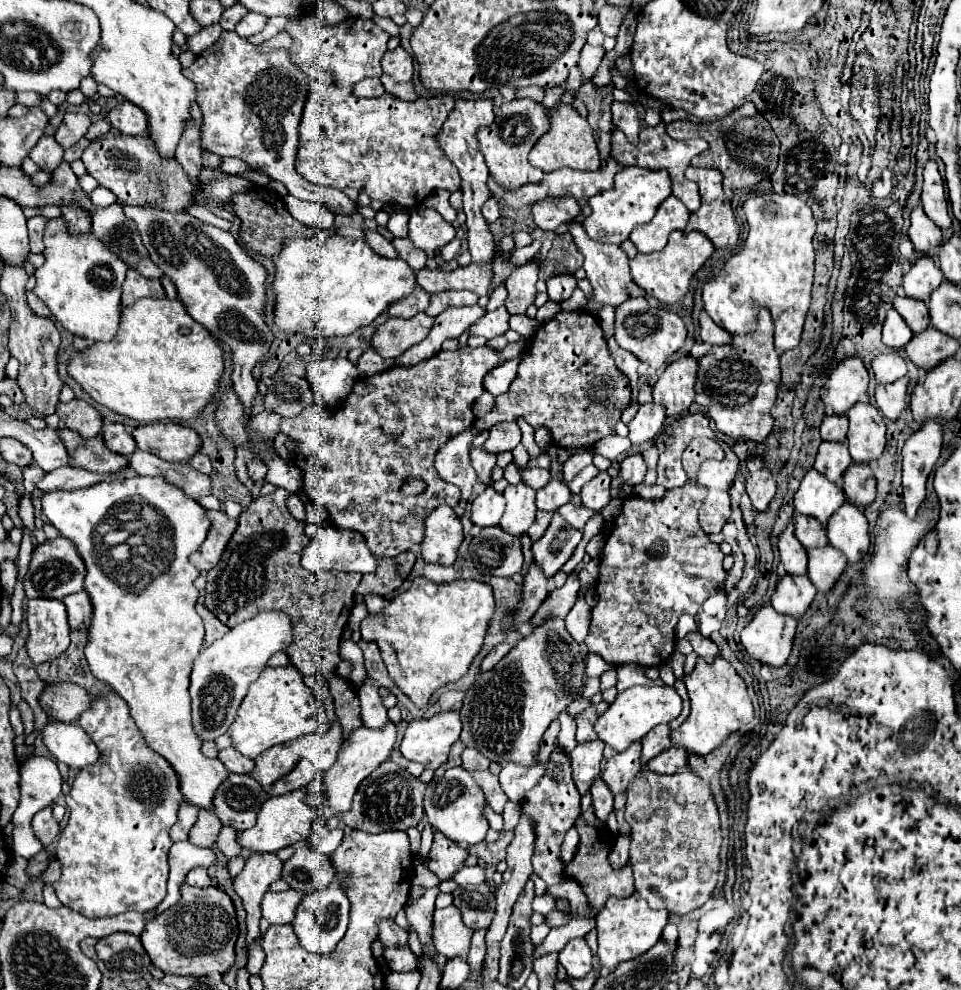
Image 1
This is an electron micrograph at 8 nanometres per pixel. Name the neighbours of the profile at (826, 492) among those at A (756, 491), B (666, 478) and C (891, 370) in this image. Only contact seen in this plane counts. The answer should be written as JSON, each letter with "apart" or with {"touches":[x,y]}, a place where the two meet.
{"A":"apart","B":"apart","C":"apart"}

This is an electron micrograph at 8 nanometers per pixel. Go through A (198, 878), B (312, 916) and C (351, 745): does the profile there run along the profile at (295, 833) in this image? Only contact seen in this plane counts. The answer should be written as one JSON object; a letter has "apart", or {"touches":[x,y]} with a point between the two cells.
{"A":"apart","B":"apart","C":{"touches":[311,805]}}

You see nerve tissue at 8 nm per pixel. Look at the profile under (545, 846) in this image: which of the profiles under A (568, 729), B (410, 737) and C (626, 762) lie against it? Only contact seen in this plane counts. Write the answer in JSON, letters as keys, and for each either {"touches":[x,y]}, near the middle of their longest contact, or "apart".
{"A":{"touches":[563,751]},"B":"apart","C":"apart"}

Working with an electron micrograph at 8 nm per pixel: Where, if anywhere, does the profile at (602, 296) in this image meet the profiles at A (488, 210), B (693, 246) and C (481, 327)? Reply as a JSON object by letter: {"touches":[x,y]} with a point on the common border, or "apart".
{"A":"apart","B":{"touches":[630,271]},"C":"apart"}

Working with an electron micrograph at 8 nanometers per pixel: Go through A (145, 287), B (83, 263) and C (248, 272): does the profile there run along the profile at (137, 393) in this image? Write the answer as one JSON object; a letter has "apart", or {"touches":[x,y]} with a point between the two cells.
{"A":{"touches":[142,298]},"B":{"touches":[115,335]},"C":{"touches":[197,321]}}

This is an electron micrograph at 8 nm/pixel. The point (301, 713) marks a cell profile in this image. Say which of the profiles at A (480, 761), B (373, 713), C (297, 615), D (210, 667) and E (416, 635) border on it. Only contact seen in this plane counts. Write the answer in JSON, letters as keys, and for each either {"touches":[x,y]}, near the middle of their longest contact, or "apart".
{"A":"apart","B":"apart","C":{"touches":[297,670]},"D":{"touches":[243,699]},"E":"apart"}

